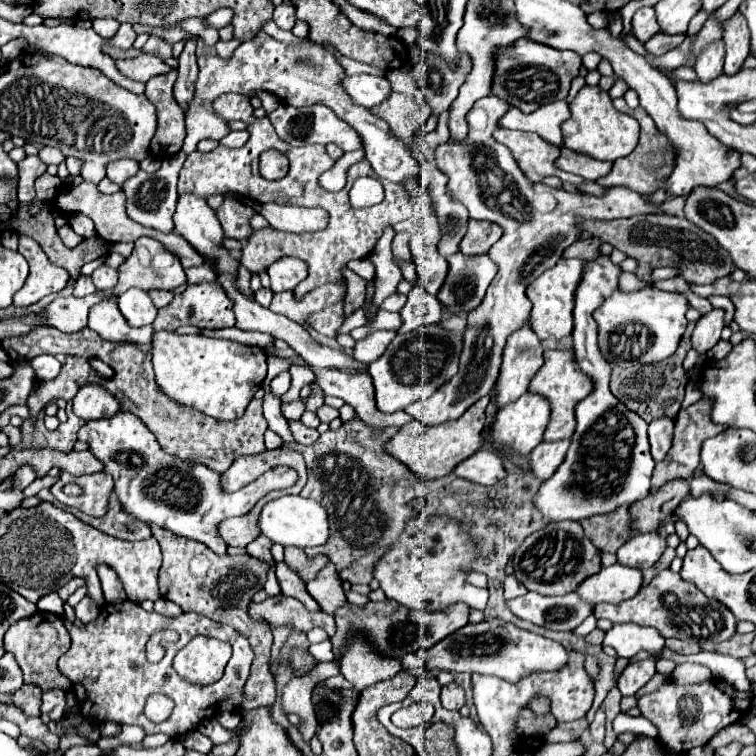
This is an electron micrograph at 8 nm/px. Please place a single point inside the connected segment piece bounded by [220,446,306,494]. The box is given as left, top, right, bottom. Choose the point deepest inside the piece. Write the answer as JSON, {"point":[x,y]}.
{"point":[246,468]}

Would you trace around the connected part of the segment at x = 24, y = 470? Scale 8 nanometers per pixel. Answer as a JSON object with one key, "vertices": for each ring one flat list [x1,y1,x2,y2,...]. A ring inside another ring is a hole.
{"vertices":[[22,466,22,468,18,468,16,474,14,474,14,478,16,478,16,486,12,486,10,492,22,492,32,480,36,480,34,470,32,470,30,466]]}

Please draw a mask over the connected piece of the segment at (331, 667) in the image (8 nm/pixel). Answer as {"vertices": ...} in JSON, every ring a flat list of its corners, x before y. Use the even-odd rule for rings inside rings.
{"vertices":[[328,662,328,664,318,664,314,666,314,670,310,670,308,674,300,676,300,678,292,678,288,682,288,686,284,688,284,694,282,694,282,702,284,702,284,710,286,712,294,712,302,719,302,722,298,724,300,733,304,740,310,743,313,738,318,722,314,713,314,706,310,702,310,694,312,694,312,688,316,686,316,682,328,678,328,676,336,676,340,674,340,666]]}

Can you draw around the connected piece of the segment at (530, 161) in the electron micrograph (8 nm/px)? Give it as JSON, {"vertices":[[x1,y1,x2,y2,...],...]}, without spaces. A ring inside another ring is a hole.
{"vertices":[[496,130,494,138,512,150,524,176,532,182,540,182,546,176,564,178,564,182,570,182,574,186,580,186,582,182,586,182,580,176,566,174,560,168,556,168,554,160,558,158,560,148,552,146,550,142,544,142,544,138,540,138,538,134,516,132,516,130]]}

